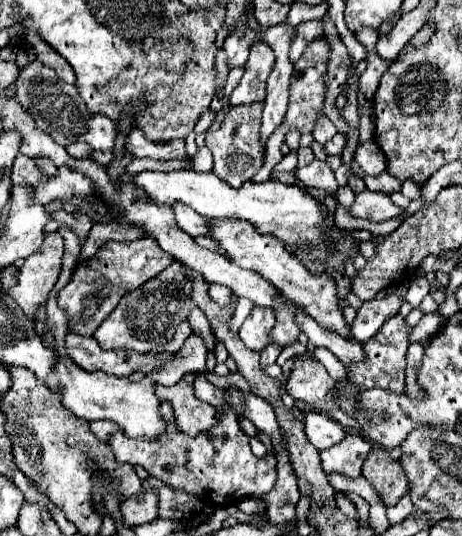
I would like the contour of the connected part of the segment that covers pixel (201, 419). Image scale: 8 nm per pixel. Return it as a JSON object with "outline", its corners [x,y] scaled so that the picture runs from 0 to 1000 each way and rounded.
{"outline":[[[394,703],[377,722],[338,718],[342,741],[364,744],[377,756],[385,800],[411,815],[429,812],[442,800],[455,800],[472,785],[468,767],[450,752],[429,748],[429,741],[420,737],[416,711],[420,703]]]}

